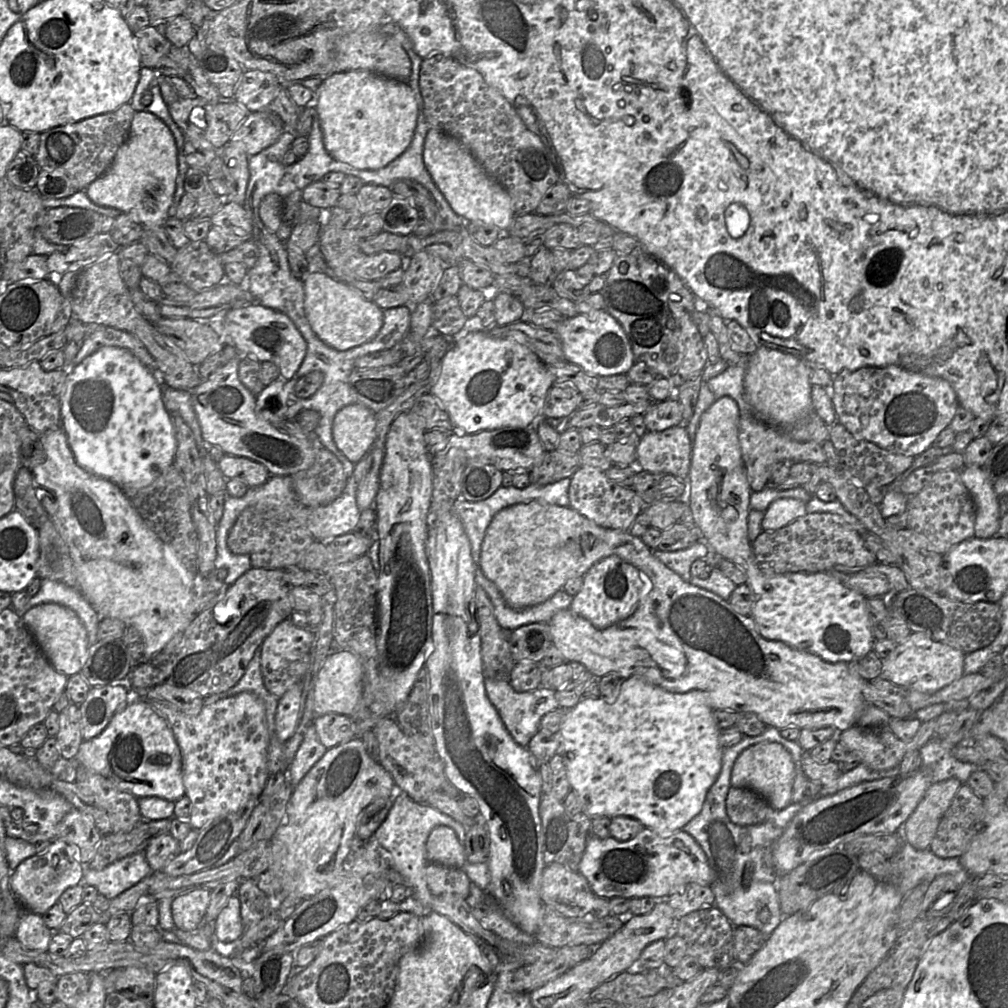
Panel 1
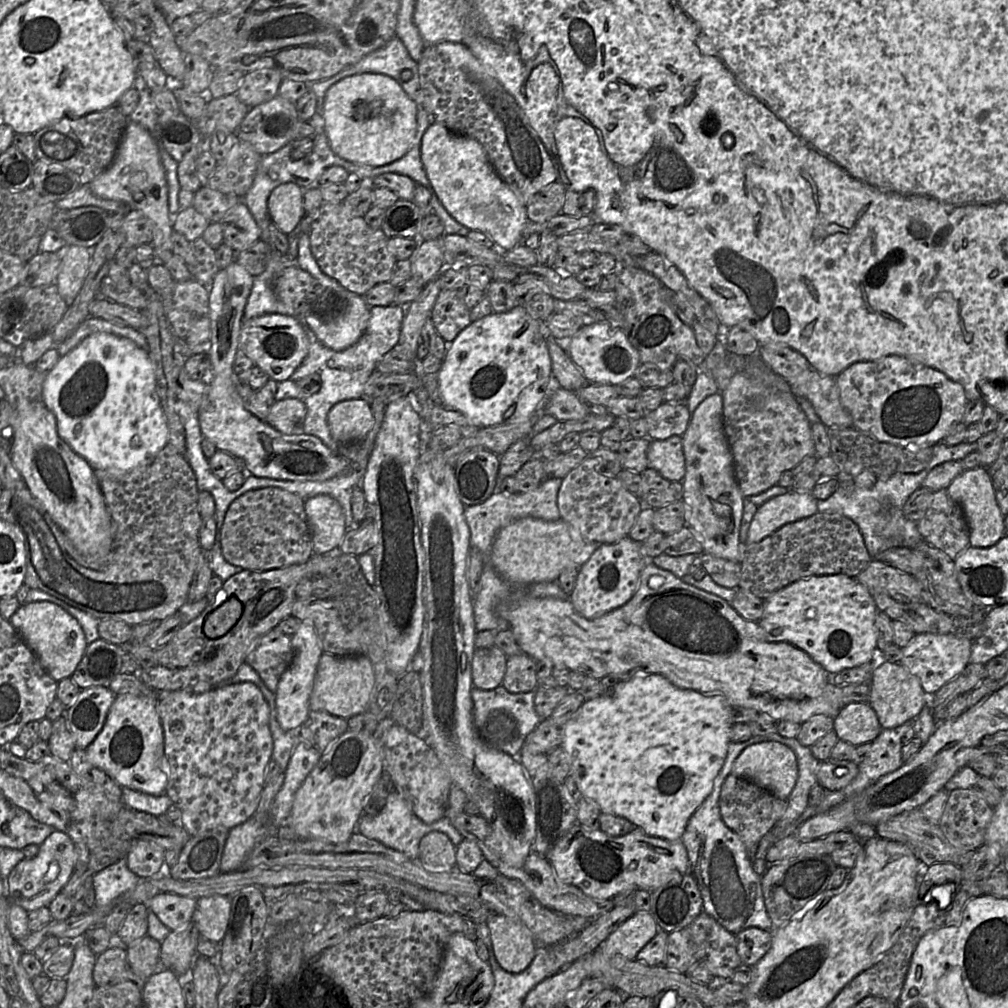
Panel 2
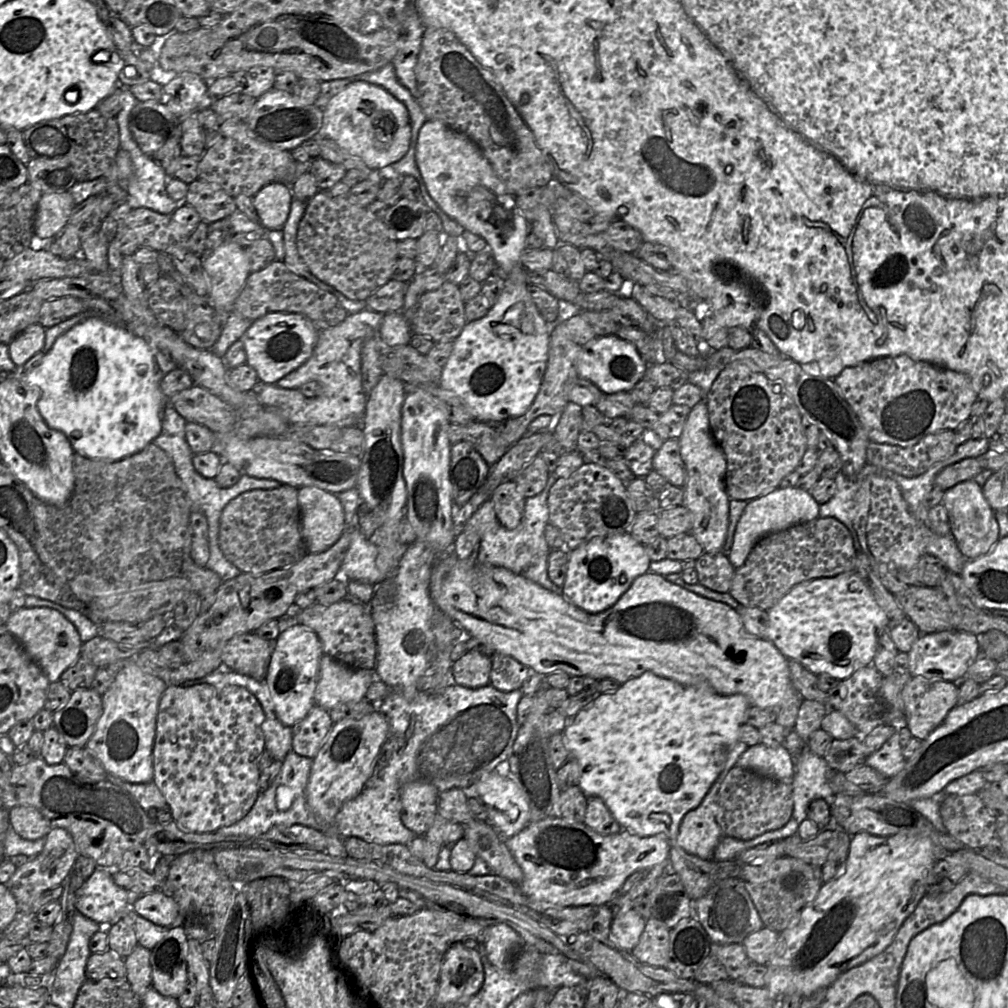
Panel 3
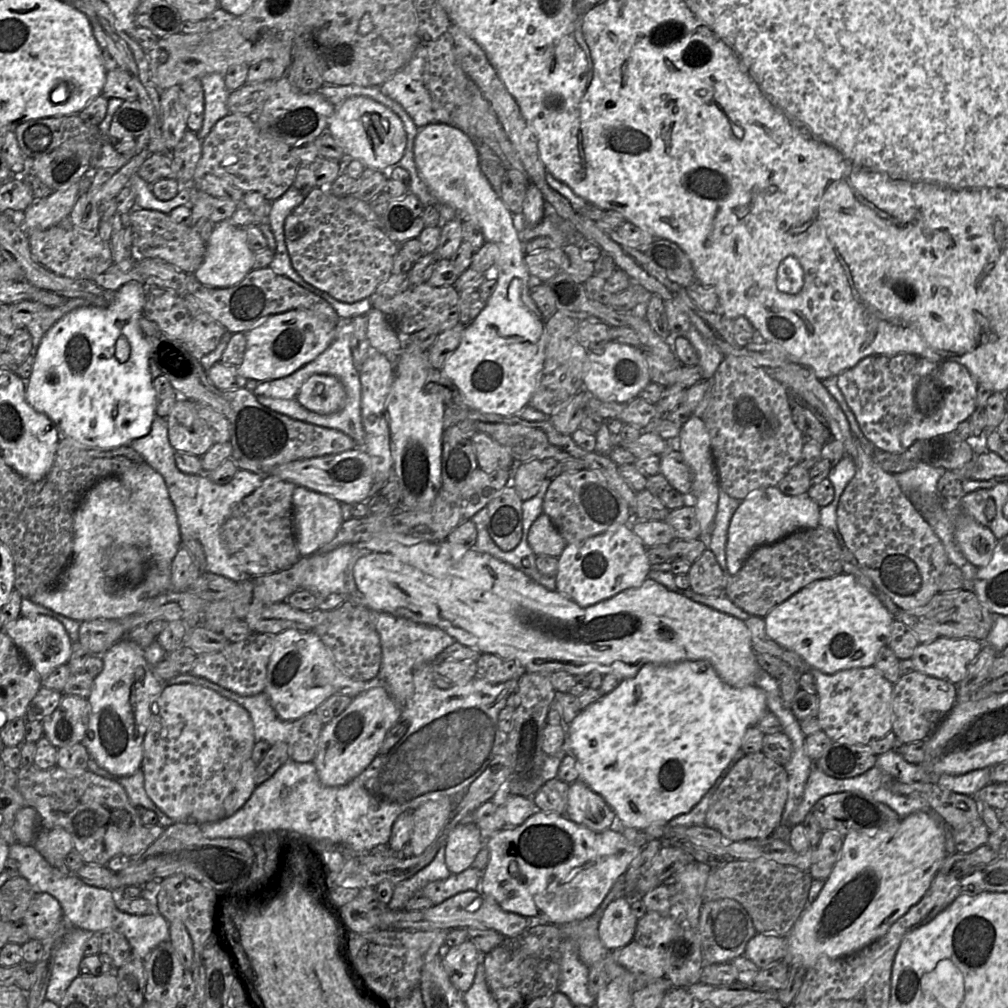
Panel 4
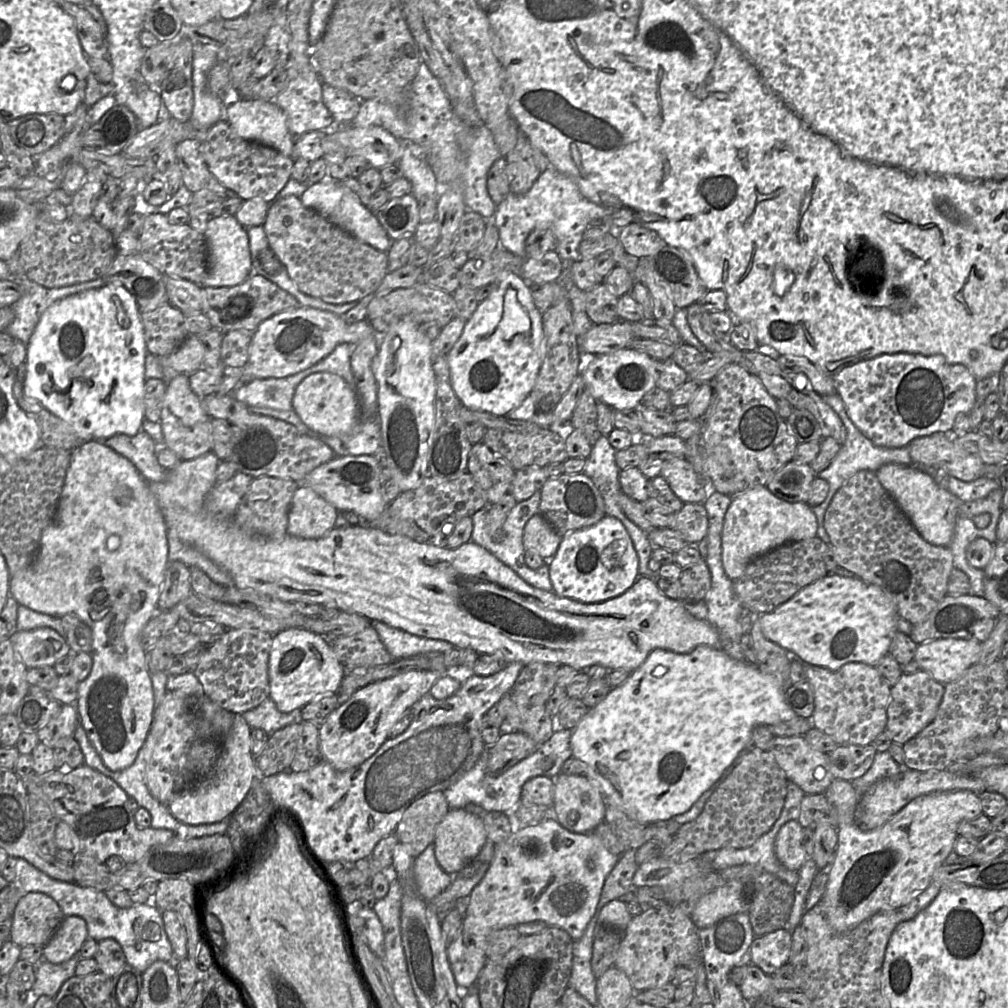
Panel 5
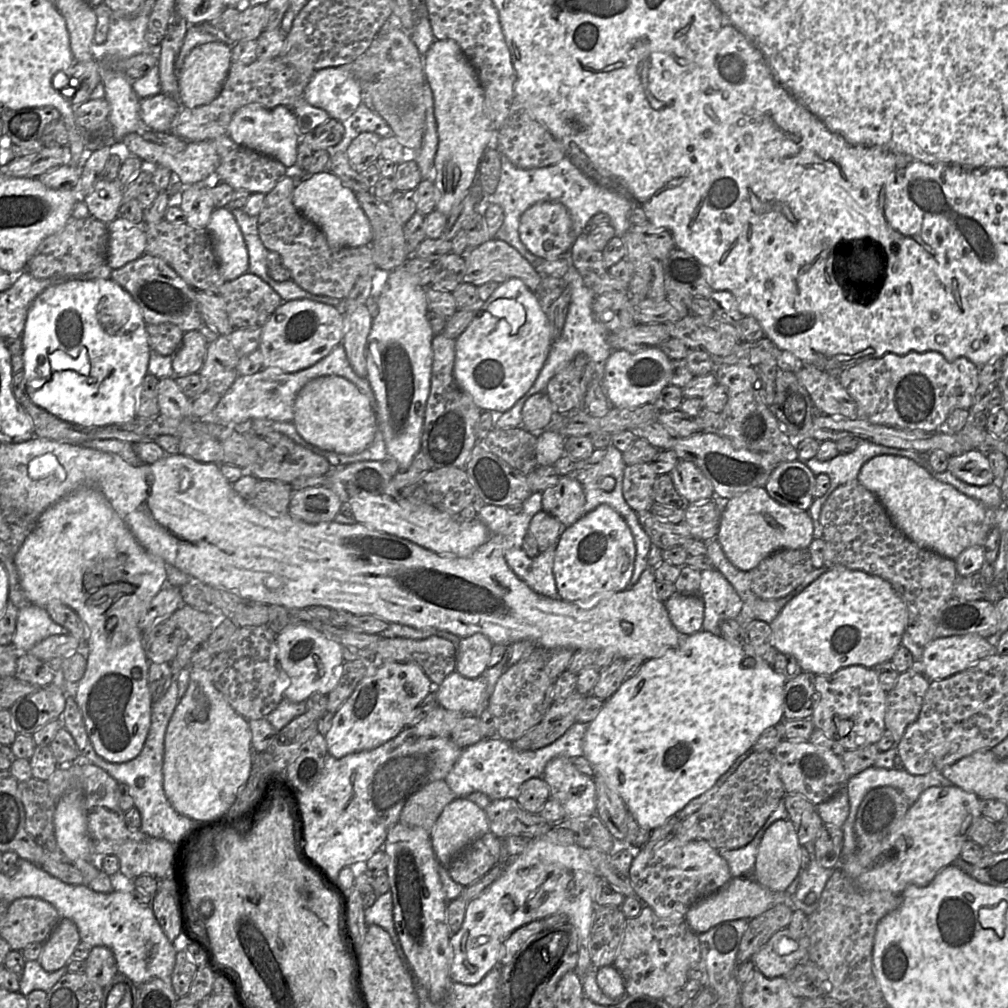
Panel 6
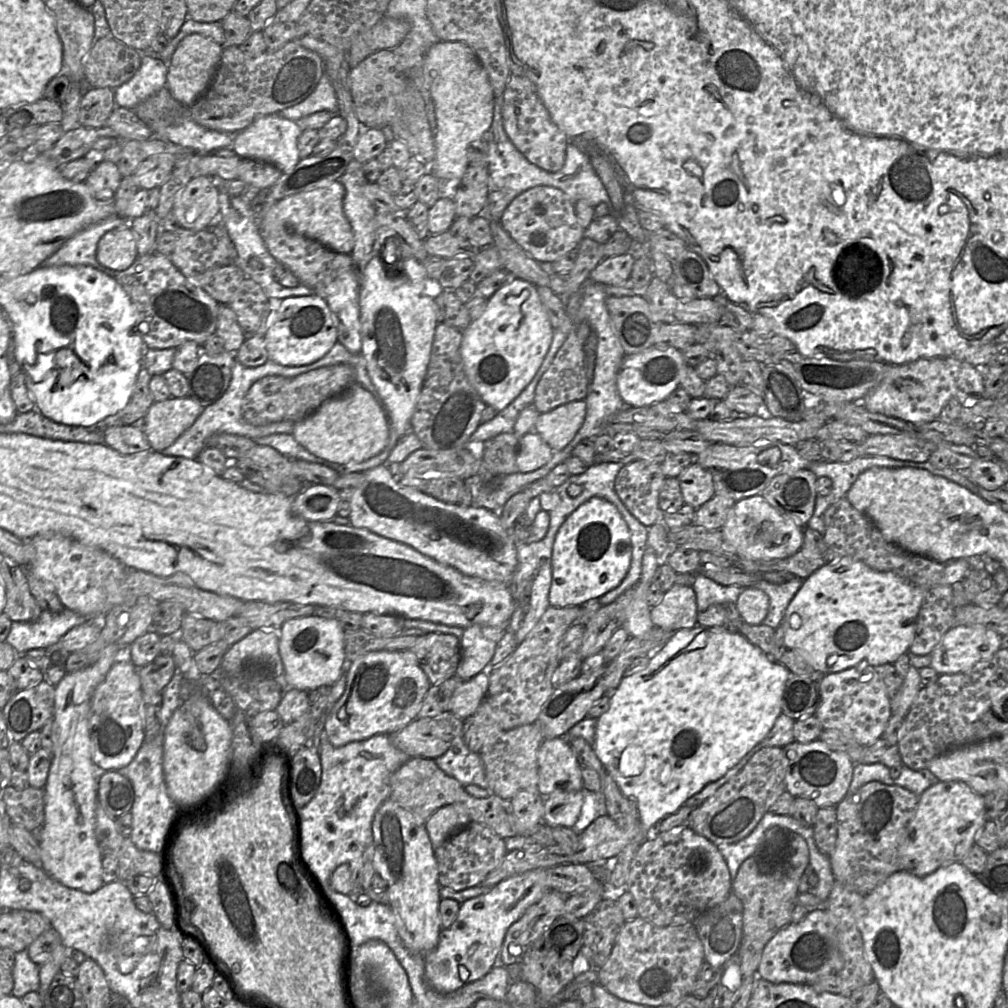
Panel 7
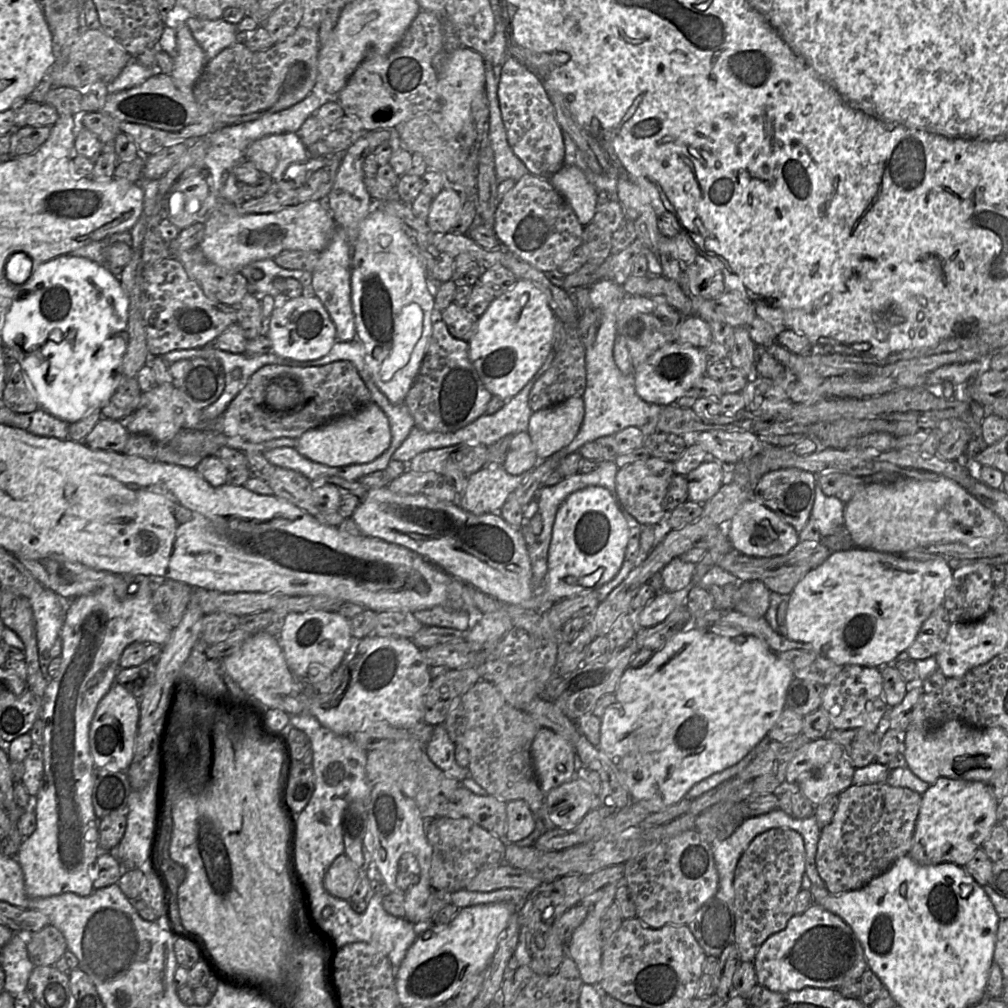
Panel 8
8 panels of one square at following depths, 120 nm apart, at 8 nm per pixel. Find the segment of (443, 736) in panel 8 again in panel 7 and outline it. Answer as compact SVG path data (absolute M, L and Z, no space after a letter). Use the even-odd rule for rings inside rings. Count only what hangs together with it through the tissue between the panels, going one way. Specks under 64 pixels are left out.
M463 737L454 738L448 750L434 759L434 762L439 769L455 778L464 787L476 785L488 789L481 757L478 753L469 750Z

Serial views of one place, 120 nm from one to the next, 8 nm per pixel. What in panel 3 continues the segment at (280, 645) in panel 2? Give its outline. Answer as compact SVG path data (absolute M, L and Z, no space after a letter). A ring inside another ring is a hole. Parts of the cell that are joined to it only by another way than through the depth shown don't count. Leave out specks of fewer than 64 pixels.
M255 633L239 634L225 645L222 661L225 669L265 681L274 648L274 640L265 640Z

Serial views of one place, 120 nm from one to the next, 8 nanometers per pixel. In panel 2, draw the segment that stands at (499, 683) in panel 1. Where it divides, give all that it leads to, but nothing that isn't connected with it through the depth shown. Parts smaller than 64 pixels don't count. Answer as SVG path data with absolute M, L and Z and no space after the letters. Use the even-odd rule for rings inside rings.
M503 686L493 690L473 687L473 722L481 740L489 747L518 758L525 739L541 722L534 708L535 690L511 693Z

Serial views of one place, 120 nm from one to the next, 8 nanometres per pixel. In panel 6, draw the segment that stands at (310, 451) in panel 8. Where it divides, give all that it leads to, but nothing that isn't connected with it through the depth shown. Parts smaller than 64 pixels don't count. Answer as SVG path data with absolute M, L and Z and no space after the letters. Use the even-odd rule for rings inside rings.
M327 375L307 382L294 402L293 424L306 442L338 454L351 455L367 448L378 429L378 418L368 398L348 379Z

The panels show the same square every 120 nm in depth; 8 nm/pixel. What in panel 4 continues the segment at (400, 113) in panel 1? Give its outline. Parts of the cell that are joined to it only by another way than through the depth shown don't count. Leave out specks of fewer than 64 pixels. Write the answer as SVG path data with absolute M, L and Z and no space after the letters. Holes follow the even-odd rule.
M365 96L351 97L338 105L329 121L326 131L341 146L347 159L357 159L361 161L366 168L384 171L387 173L387 178L388 173L402 158L407 143L406 132L400 117L388 107Z

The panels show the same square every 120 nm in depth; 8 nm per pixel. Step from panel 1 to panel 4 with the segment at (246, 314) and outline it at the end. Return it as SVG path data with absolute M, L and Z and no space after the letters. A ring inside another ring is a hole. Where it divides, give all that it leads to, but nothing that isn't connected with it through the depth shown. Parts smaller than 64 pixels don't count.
M304 310L271 315L246 332L246 349L238 373L247 380L258 382L288 376L324 352L337 331L337 326Z

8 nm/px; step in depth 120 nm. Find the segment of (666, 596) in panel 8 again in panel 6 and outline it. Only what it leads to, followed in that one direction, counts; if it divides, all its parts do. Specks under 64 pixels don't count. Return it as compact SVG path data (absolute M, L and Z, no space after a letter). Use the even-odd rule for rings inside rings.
M674 593L664 605L672 625L682 637L702 630L704 604L698 594Z

